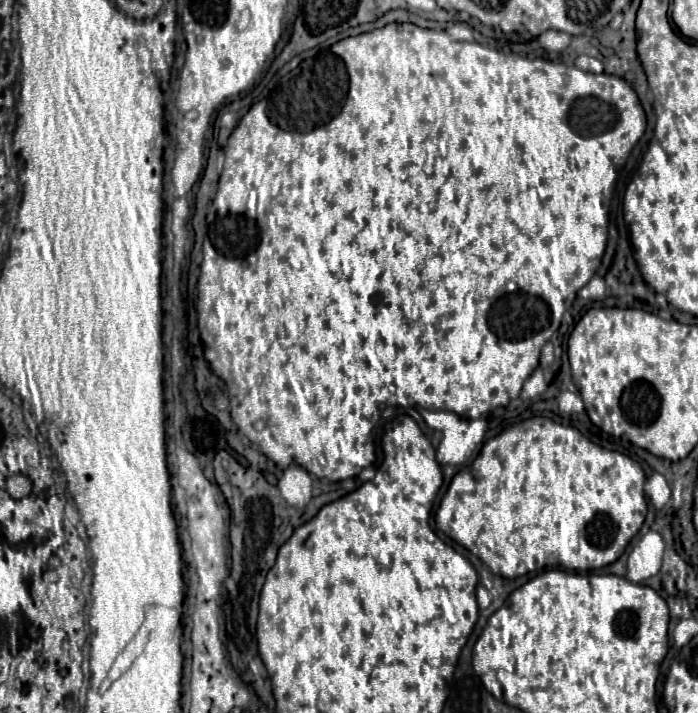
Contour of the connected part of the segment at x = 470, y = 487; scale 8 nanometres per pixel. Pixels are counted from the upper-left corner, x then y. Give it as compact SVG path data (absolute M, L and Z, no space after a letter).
M534 416L512 424L488 440L476 460L462 468L450 482L436 514L436 528L476 554L490 570L516 578L548 568L588 572L618 560L646 516L642 466L620 452L606 450L572 426Z

